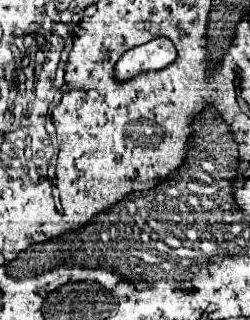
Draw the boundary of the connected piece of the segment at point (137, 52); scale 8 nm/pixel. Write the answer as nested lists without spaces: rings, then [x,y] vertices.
[[[157,37],[141,45],[129,49],[115,65],[115,77],[119,81],[129,81],[133,75],[143,71],[159,71],[173,63],[177,51],[173,49],[171,41],[165,37]]]

